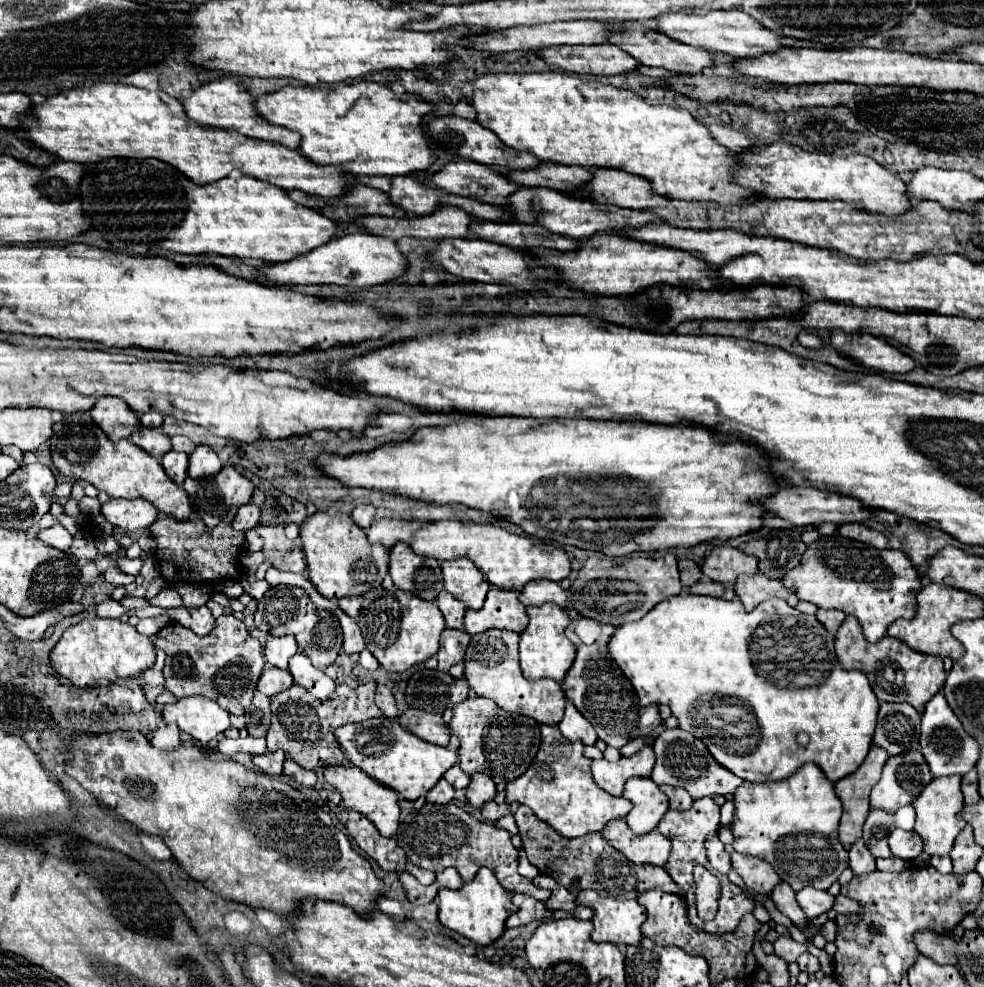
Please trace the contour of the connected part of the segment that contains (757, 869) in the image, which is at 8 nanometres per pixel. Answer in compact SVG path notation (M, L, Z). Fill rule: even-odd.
M732 854L732 868L744 878L746 886L756 890L758 894L770 894L772 888L780 882L778 874L772 870L772 866L762 858L750 858L750 856L738 856Z

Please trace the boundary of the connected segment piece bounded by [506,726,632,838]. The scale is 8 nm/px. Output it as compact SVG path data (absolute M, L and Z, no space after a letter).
M542 726L542 744L534 764L520 776L506 784L506 802L528 806L542 822L566 838L600 832L610 820L624 818L632 804L626 798L614 798L604 792L592 778L590 760L582 754L584 744L566 740L556 726Z

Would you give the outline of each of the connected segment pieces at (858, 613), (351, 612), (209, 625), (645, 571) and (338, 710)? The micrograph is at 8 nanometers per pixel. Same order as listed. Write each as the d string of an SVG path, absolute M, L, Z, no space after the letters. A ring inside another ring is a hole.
M838 534L824 536L824 538L818 538L816 542L812 542L808 546L806 554L802 556L800 564L784 576L784 586L794 588L796 596L800 600L812 602L818 608L826 608L826 610L836 608L836 610L842 610L844 614L856 616L860 620L860 626L862 626L868 642L878 642L886 634L888 626L894 620L912 618L916 614L916 608L918 608L916 596L922 590L920 576L918 576L916 568L912 566L906 552L902 552L902 550L876 550L868 544L848 540L848 538L838 536Z
M345 597L342 598L342 600L338 600L338 604L340 604L340 608L342 608L348 616L352 616L352 618L356 618L356 616L358 616L358 612L360 612L360 598Z
M186 606L168 608L166 614L168 614L174 622L190 628L190 630L192 630L194 634L198 634L198 636L206 636L206 634L210 634L212 628L214 628L214 616L210 614L210 610L208 610L206 606L202 606L202 608L188 608L188 610L186 610Z
M670 552L660 558L628 558L624 562L614 562L608 558L604 558L600 562L600 558L590 558L588 564L582 568L580 578L582 578L580 584L574 584L570 590L562 590L566 594L564 606L578 610L586 618L594 618L594 620L600 620L600 622L606 622L612 626L622 626L626 622L640 620L658 602L682 592L682 584L680 584L680 576L678 576L678 562L676 562L676 556Z
M376 682L360 684L358 688L338 684L330 700L318 700L306 688L294 684L286 692L272 696L272 724L266 734L268 750L284 750L290 760L294 760L306 770L316 770L328 764L340 764L344 754L334 736L334 730L342 724L358 724L368 718L380 718L382 712L374 704L374 690Z

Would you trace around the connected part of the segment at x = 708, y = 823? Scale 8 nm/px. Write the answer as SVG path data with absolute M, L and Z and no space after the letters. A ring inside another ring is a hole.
M700 798L700 800L694 800L692 808L686 810L686 812L678 812L678 810L668 810L666 816L660 820L658 824L658 830L670 838L672 842L672 852L670 852L670 860L668 864L664 866L664 870L674 878L674 882L678 886L682 886L686 890L686 902L688 904L696 904L696 898L694 898L694 890L696 890L696 884L692 882L692 870L694 866L702 864L702 866L708 866L708 858L706 858L706 848L704 848L704 842L706 842L706 836L710 832L716 832L720 828L720 806L714 804L712 798Z

